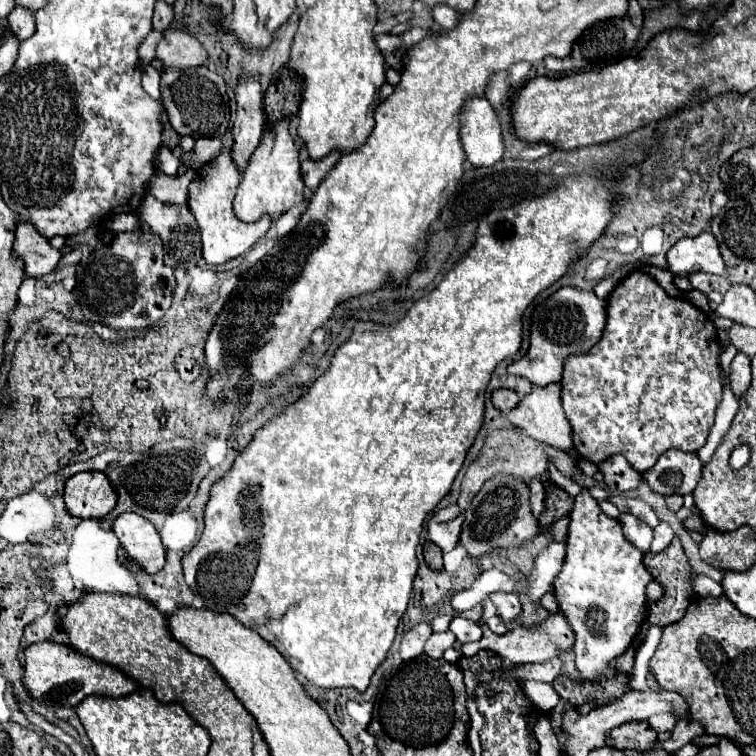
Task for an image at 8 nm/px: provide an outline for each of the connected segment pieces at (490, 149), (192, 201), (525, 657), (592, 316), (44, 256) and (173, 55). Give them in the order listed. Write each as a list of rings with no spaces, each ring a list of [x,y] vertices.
[[[466,97],[460,109],[460,141],[472,167],[488,167],[504,155],[500,125],[486,97]]]
[[[232,137],[224,139],[222,151],[216,157],[212,157],[208,163],[204,163],[196,171],[196,179],[190,183],[188,205],[198,219],[200,233],[202,233],[202,255],[208,265],[220,265],[232,257],[246,253],[258,239],[266,235],[266,231],[272,225],[270,215],[262,215],[254,223],[244,223],[236,217],[232,209],[232,201],[234,201],[234,189],[238,187],[240,173],[238,173],[238,165],[232,159],[232,145],[234,145]]]
[[[556,613],[548,619],[544,619],[544,623],[540,623],[538,627],[532,627],[532,629],[518,626],[513,630],[502,634],[496,635],[492,633],[484,621],[480,619],[480,625],[484,629],[484,635],[480,641],[474,641],[474,643],[466,643],[462,645],[462,651],[466,657],[474,657],[480,649],[488,649],[488,651],[494,651],[498,653],[502,659],[514,663],[514,665],[526,665],[526,663],[542,663],[542,661],[548,661],[548,659],[554,659],[558,657],[562,651],[570,649],[574,645],[574,639],[572,639],[572,629],[570,625],[566,623],[566,619],[562,617],[562,613]]]
[[[576,287],[558,289],[534,311],[528,355],[522,357],[520,361],[514,361],[508,367],[508,373],[526,377],[540,387],[558,383],[562,379],[564,359],[568,355],[574,355],[574,353],[578,355],[592,349],[602,337],[602,331],[606,325],[604,321],[606,321],[606,299],[596,297],[594,291],[582,291]]]
[[[20,221],[16,229],[16,241],[14,241],[14,253],[22,257],[26,265],[28,277],[44,277],[52,269],[56,269],[62,253],[60,249],[54,249],[50,245],[50,239],[42,237],[34,225],[28,221]]]
[[[166,29],[164,39],[160,41],[156,49],[156,57],[172,69],[188,69],[204,65],[208,59],[206,49],[200,45],[200,41],[184,31]]]

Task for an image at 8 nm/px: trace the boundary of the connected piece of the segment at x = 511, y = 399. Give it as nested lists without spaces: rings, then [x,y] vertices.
[[[498,389],[498,391],[492,393],[492,401],[494,401],[494,405],[496,405],[502,413],[508,413],[510,409],[514,409],[514,407],[518,405],[520,397],[518,397],[518,393],[512,391],[512,389]]]

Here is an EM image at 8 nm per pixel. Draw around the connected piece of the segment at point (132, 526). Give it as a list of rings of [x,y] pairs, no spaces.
[[[124,513],[114,521],[112,531],[120,539],[132,561],[136,561],[148,573],[162,569],[166,561],[166,549],[152,521],[146,521],[136,513]]]

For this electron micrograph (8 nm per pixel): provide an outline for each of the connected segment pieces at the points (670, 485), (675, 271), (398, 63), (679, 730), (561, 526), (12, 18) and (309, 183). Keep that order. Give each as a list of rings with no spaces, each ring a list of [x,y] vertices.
[[[678,449],[666,451],[658,463],[644,473],[648,485],[662,495],[682,493],[688,495],[694,491],[702,477],[702,463],[696,453],[686,453]]]
[[[702,231],[696,237],[684,237],[672,245],[666,255],[668,271],[672,275],[690,275],[696,271],[724,275],[726,267],[718,249],[718,243],[710,231]]]
[[[412,27],[402,35],[376,35],[376,43],[386,59],[386,65],[402,71],[402,59],[410,47],[420,43],[424,37],[428,37],[432,31],[422,27]]]
[[[680,719],[676,729],[672,731],[672,737],[668,741],[664,741],[660,747],[668,749],[668,753],[676,753],[678,749],[682,749],[686,743],[690,743],[696,737],[702,737],[706,731],[702,727],[702,723],[694,721],[694,719]]]
[[[562,517],[562,519],[558,519],[558,521],[554,521],[554,525],[552,525],[552,535],[554,535],[554,539],[556,541],[566,541],[566,533],[568,533],[568,517]]]
[[[18,5],[10,15],[8,15],[8,23],[10,23],[10,29],[14,31],[16,37],[20,37],[20,41],[28,39],[34,29],[36,29],[36,23],[34,23],[34,13],[30,13],[30,9]]]
[[[340,151],[328,153],[328,157],[322,157],[320,161],[312,161],[312,159],[304,157],[302,159],[302,179],[304,179],[306,187],[316,189],[322,183],[322,179],[330,173],[330,169],[338,163],[340,157],[342,157]]]

